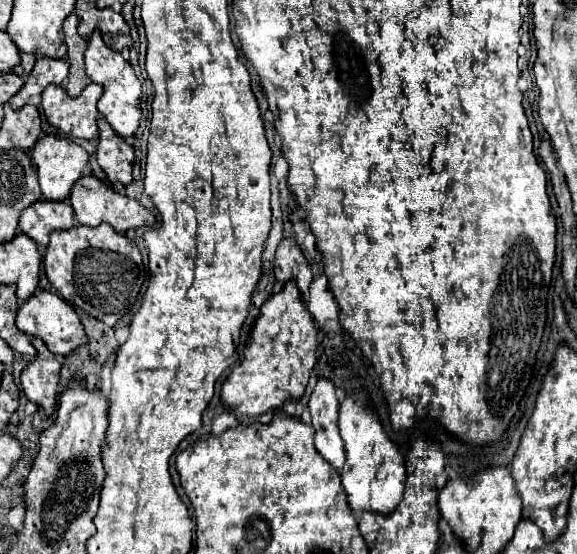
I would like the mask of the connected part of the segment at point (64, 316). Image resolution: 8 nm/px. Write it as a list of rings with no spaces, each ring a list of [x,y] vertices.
[[[47,290],[31,296],[19,308],[17,328],[21,328],[21,332],[25,332],[27,336],[41,338],[53,354],[61,354],[61,356],[69,356],[73,350],[77,350],[79,346],[83,346],[87,342],[87,336],[85,336],[85,330],[81,326],[77,312],[61,296],[47,292]]]

